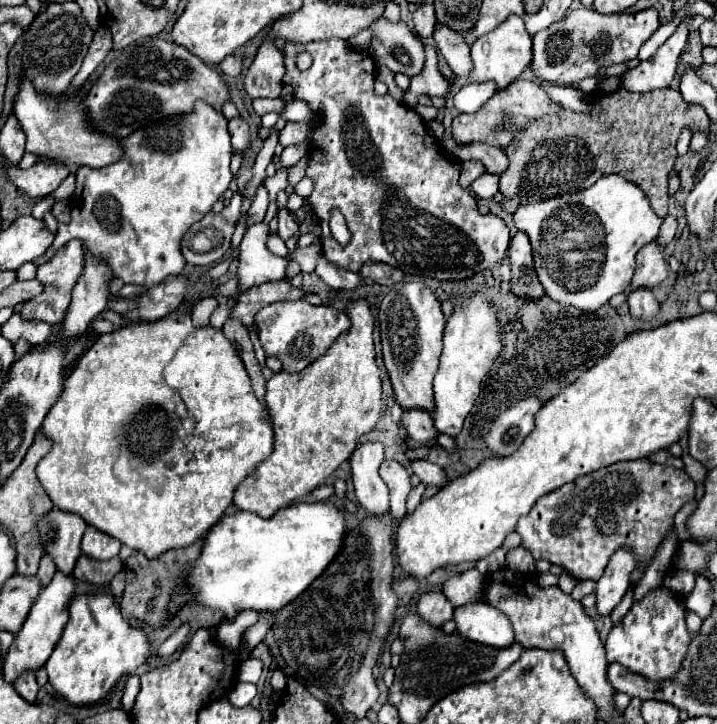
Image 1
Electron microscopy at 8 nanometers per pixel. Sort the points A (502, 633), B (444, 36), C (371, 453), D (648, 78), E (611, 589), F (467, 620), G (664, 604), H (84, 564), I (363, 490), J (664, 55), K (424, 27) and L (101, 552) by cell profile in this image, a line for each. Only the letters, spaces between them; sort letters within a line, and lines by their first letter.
A F
B
C I
D J
E
G
H
K
L

